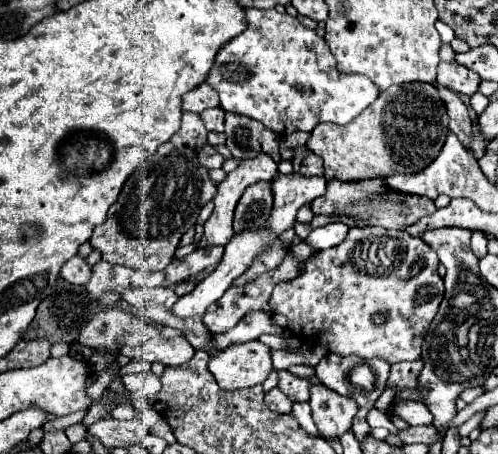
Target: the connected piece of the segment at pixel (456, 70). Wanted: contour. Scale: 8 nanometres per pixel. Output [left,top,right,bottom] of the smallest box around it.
[438,62,480,96]

